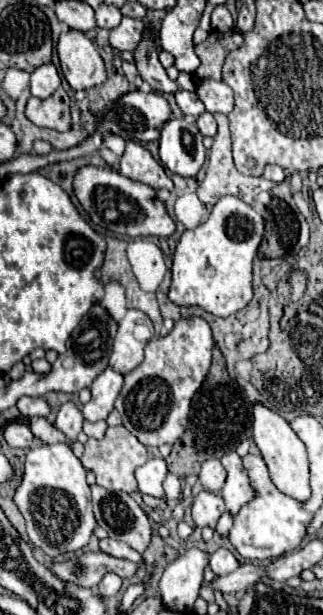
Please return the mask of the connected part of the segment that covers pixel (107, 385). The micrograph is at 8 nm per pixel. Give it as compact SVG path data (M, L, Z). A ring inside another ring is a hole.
M110 366L94 380L90 392L92 398L88 404L82 406L82 414L84 420L88 422L98 422L98 420L106 420L108 414L114 410L114 402L122 390L124 378L114 372Z

